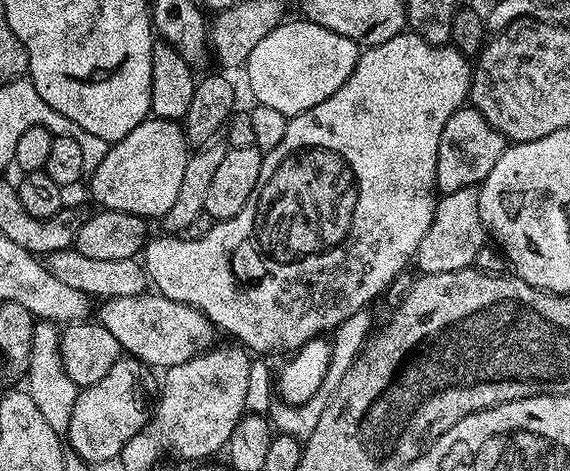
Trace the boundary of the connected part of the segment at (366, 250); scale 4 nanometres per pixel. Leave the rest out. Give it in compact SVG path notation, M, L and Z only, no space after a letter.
M411 32L394 36L394 40L386 40L386 44L367 47L361 53L354 72L350 72L346 84L342 84L334 96L288 120L286 136L282 136L278 148L264 154L262 172L258 172L258 184L254 184L254 192L250 192L250 200L246 200L246 208L242 208L238 216L212 224L201 238L152 236L145 241L142 265L148 274L149 283L162 296L201 310L219 331L226 330L233 334L236 337L233 339L239 345L256 356L291 355L310 340L335 331L336 327L350 320L354 312L371 307L371 302L383 290L387 291L401 277L400 273L410 266L418 252L418 244L422 244L422 236L426 236L426 228L430 228L430 220L434 220L438 201L438 144L442 140L442 128L446 128L446 120L450 120L450 116L454 116L454 112L458 112L468 102L472 67L473 63L452 44L432 46L425 38L419 38Z

